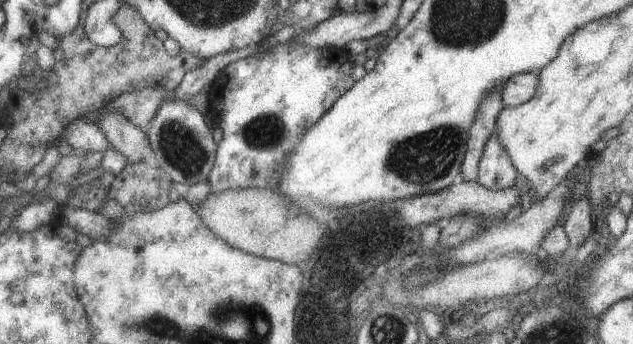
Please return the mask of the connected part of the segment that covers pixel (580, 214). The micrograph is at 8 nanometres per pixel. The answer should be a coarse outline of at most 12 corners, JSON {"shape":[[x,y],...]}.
{"shape":[[581,197],[562,227],[578,248],[595,230],[590,204]]}

